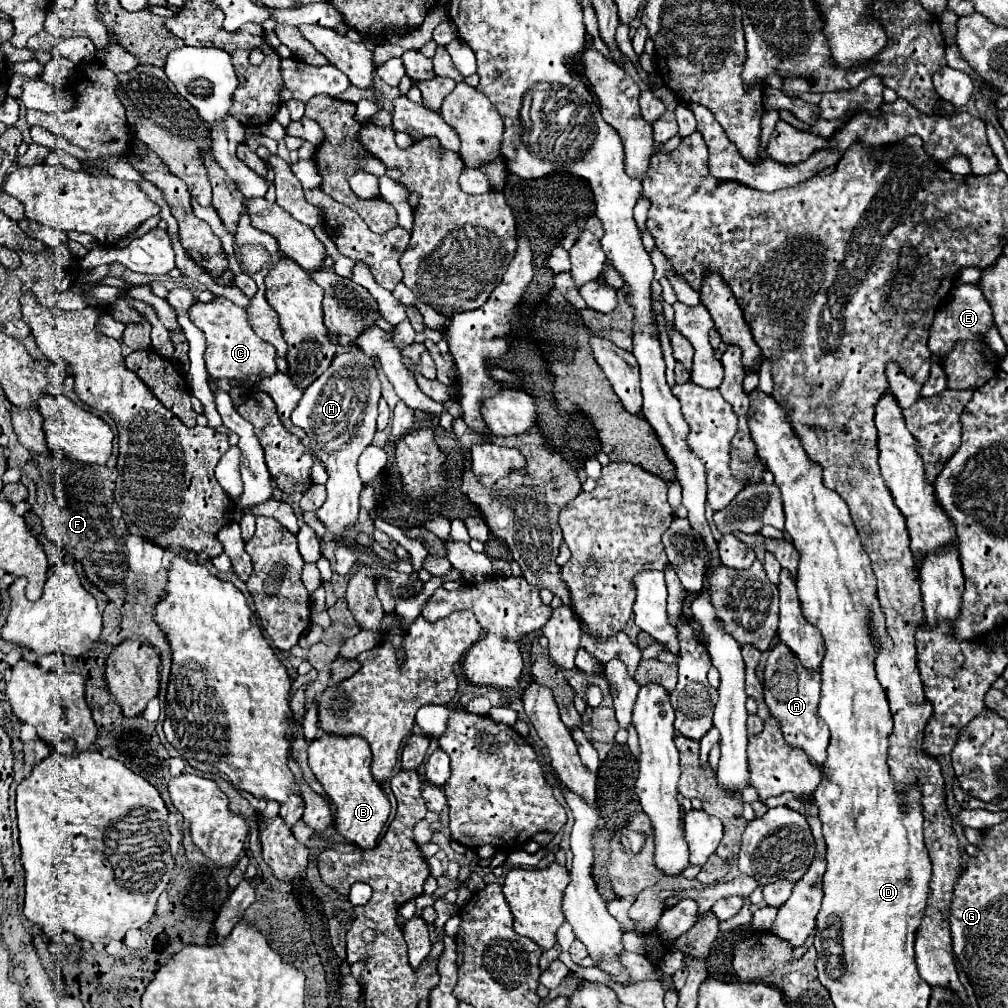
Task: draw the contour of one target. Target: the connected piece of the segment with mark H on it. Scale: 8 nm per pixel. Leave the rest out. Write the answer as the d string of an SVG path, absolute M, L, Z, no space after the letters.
M343 352L337 354L331 362L331 366L327 368L327 372L323 372L303 394L303 398L299 400L297 408L291 414L291 420L295 426L301 426L307 436L309 436L309 450L323 462L329 480L327 480L327 500L325 504L317 510L319 520L325 524L325 528L335 534L337 542L341 544L335 552L335 570L339 574L351 574L355 564L357 564L357 556L355 550L351 546L345 544L345 540L351 536L351 528L357 520L359 514L359 494L363 490L363 480L359 476L357 470L357 462L359 456L363 454L363 450L371 444L373 434L375 434L375 420L377 420L377 402L381 398L381 382L377 378L377 366L375 362L365 356L363 352Z

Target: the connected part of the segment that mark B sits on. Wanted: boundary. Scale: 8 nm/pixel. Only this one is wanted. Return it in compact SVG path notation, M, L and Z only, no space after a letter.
M323 732L309 742L309 766L337 806L335 826L339 834L361 848L373 848L389 818L391 804L381 784L371 776L369 744L361 736L331 736Z

